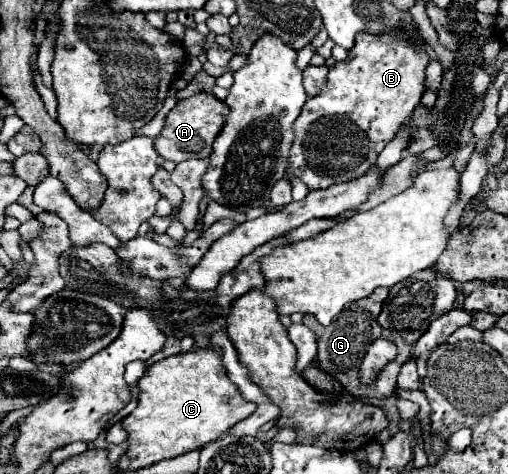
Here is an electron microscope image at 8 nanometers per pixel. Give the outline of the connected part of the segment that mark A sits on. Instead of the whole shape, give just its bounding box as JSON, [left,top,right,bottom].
[154,91,228,163]

